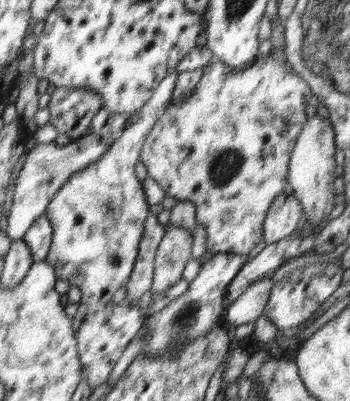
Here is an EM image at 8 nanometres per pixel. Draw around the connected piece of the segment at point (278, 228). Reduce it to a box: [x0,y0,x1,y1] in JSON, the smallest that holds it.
[263,184,302,244]

